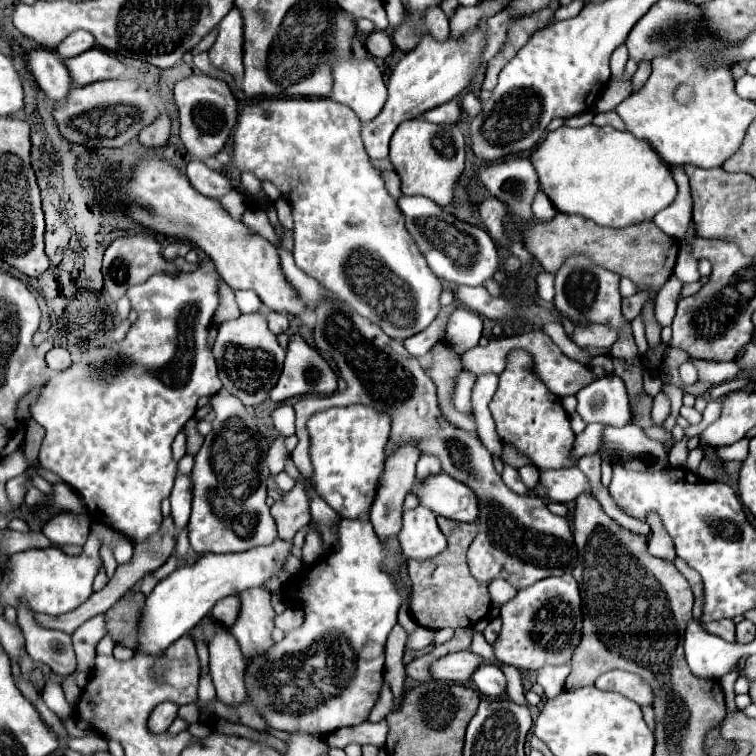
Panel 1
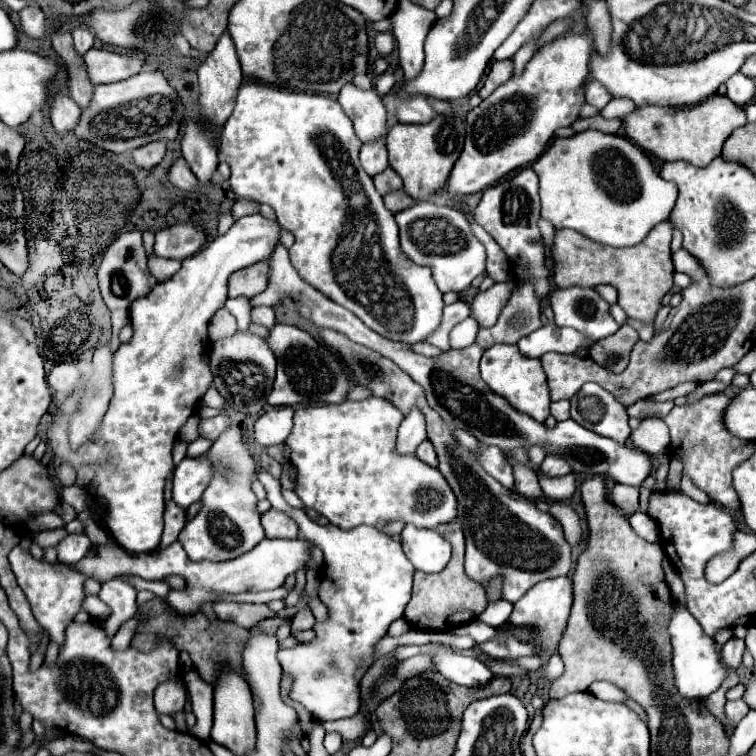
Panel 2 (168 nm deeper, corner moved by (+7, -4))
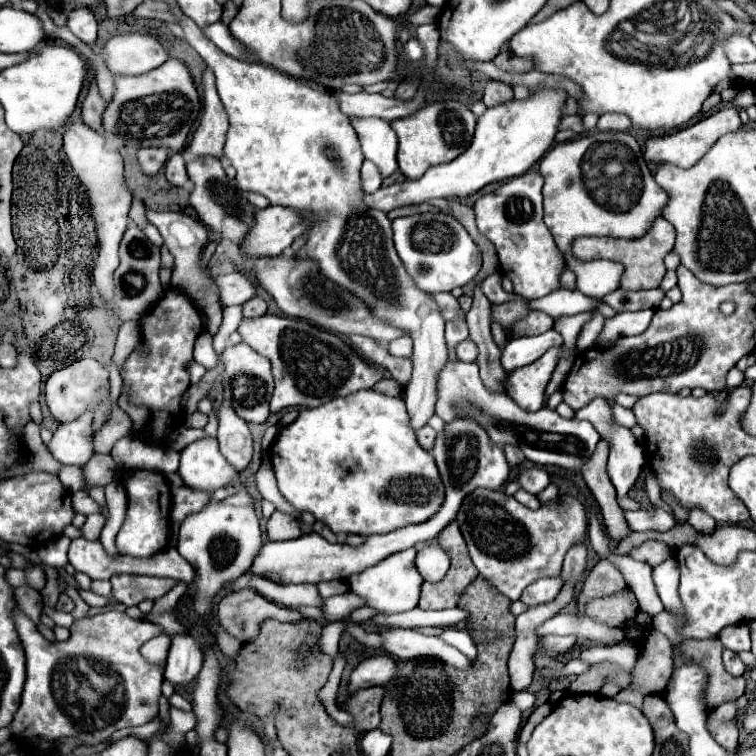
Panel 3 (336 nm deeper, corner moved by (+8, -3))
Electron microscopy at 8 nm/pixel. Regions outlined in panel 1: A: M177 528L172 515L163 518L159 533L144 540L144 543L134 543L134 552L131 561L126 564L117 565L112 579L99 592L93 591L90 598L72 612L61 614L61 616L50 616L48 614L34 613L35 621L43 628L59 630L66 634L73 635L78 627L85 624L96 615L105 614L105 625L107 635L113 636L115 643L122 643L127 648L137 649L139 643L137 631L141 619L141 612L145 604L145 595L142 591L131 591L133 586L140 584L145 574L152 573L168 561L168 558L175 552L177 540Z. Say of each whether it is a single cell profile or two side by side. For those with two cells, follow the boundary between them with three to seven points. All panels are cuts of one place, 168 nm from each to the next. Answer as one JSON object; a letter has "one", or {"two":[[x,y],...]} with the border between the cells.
{"A":{"two":[[130,591],[117,601],[104,613]]}}

